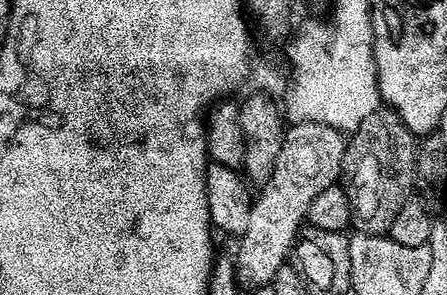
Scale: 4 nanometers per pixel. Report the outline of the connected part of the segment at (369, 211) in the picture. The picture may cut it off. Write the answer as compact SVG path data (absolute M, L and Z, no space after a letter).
M381 105L361 125L357 130L350 132L347 152L343 158L343 174L341 176L341 186L347 190L347 196L351 199L351 221L356 232L363 232L366 235L386 236L393 225L393 217L397 217L397 212L405 201L412 198L417 187L415 177L415 149L417 146L417 136L401 121L401 117L386 105Z

